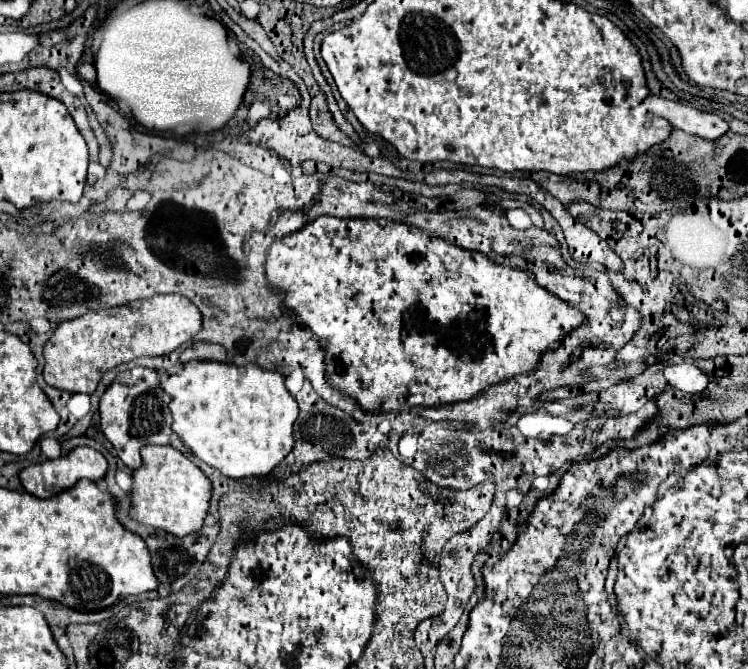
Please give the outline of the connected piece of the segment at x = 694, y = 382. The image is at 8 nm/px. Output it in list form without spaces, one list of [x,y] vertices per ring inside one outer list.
[[[676,363],[664,369],[666,381],[686,393],[700,393],[708,385],[708,375],[690,363]]]

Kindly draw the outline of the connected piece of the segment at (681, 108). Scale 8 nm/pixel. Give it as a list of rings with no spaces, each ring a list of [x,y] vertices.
[[[648,95],[642,103],[650,113],[664,117],[674,129],[680,129],[680,131],[696,135],[696,137],[714,141],[728,131],[728,123],[724,119],[720,119],[714,113],[698,111],[690,105],[668,101],[668,99],[662,99],[656,95]]]

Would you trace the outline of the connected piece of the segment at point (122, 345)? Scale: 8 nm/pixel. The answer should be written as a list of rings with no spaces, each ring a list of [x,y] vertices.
[[[154,295],[150,299],[134,301],[130,305],[120,305],[120,307],[106,307],[98,311],[88,311],[76,319],[62,321],[52,337],[44,345],[44,381],[56,389],[68,391],[68,393],[92,393],[104,375],[104,371],[126,363],[136,357],[154,357],[154,355],[166,355],[178,349],[182,343],[192,339],[200,331],[202,315],[198,307],[188,301],[184,295]]]

